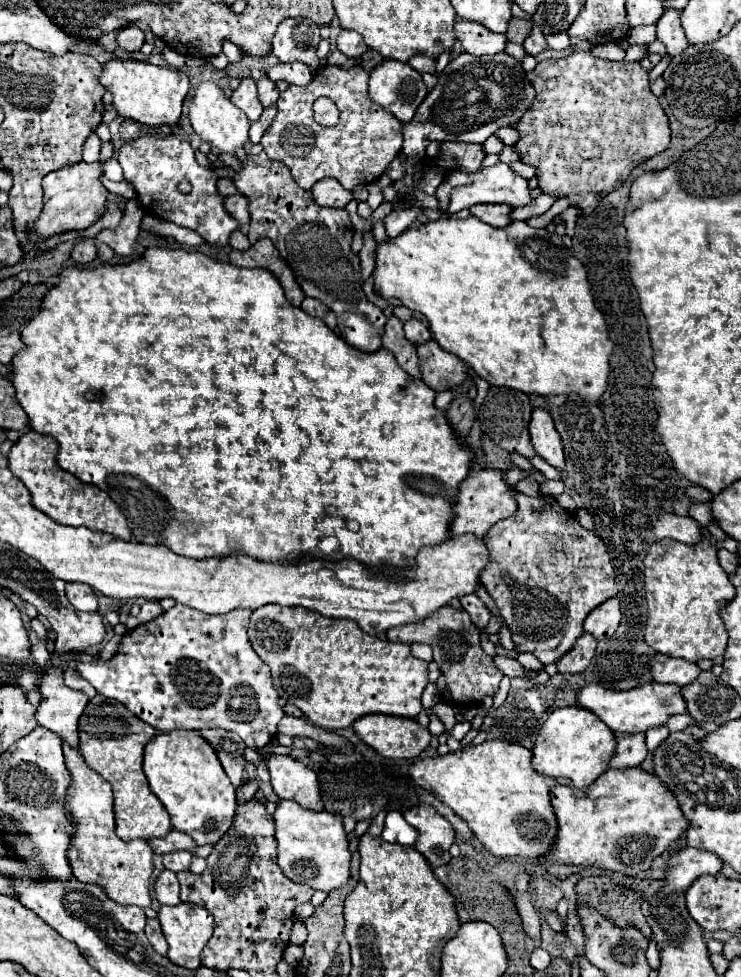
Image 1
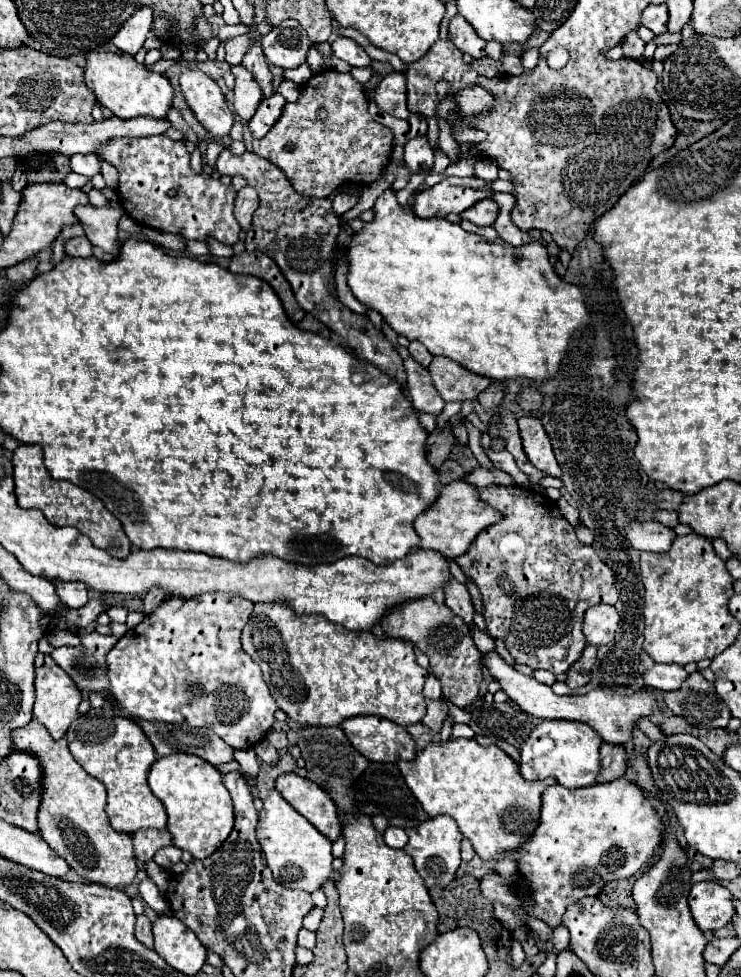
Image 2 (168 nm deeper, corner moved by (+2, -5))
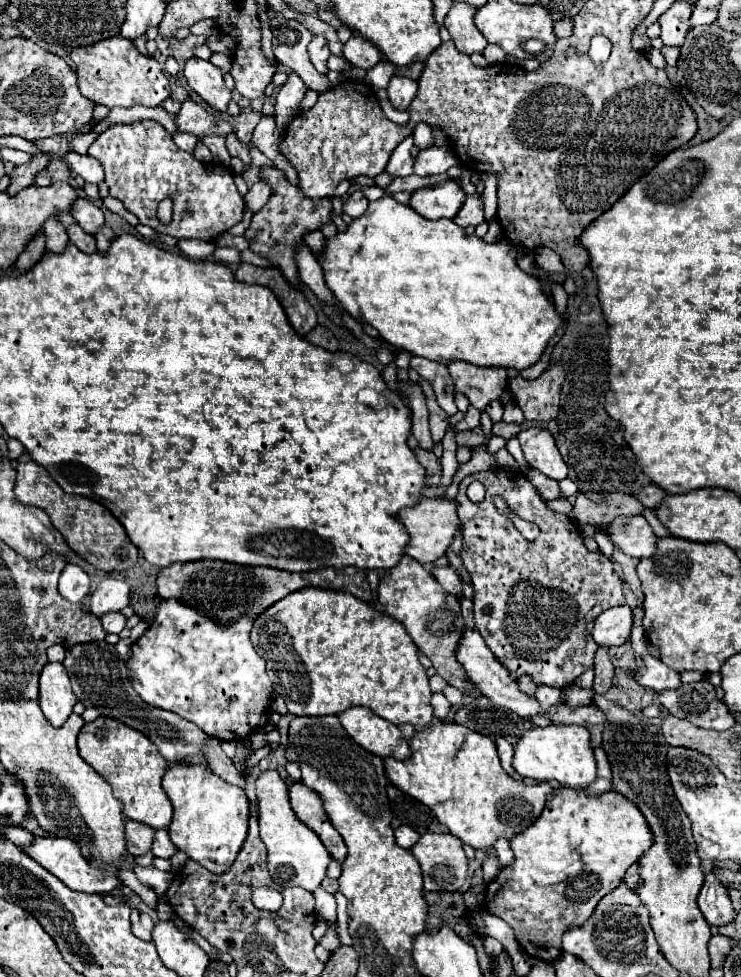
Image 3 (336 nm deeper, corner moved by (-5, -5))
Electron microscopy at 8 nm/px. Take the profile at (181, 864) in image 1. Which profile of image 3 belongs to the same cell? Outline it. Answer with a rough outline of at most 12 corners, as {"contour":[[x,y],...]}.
{"contour":[[158,828],[152,854],[170,858],[176,852],[166,828]]}

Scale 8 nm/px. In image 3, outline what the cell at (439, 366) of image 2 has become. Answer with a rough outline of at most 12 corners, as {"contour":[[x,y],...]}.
{"contour":[[450,362],[456,390],[484,410],[506,388],[504,368]]}

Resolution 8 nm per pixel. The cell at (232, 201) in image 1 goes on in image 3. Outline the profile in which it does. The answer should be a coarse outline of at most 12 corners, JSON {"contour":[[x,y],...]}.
{"contour":[[264,182],[254,184],[244,196],[252,212],[268,202],[272,188]]}

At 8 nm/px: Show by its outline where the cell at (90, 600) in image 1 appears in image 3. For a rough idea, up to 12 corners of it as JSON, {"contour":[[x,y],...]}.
{"contour":[[66,564],[58,592],[70,602],[90,596],[88,574]]}

